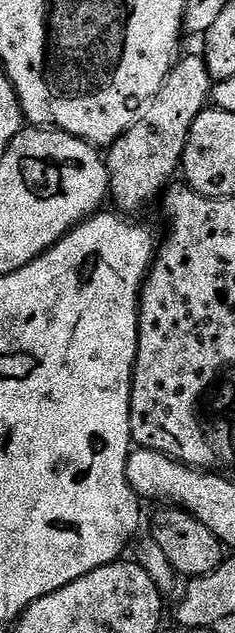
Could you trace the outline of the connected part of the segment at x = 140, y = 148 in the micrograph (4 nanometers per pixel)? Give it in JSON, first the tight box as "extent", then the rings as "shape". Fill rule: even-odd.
{"extent":[107,54,214,216],"shape":[[[199,54],[187,55],[172,68],[168,80],[144,108],[138,122],[107,148],[110,199],[116,202],[115,210],[125,216],[139,216],[136,214],[173,182],[172,174],[175,171],[177,174],[184,162],[190,129],[209,106],[214,80],[208,72],[208,64]]]}

